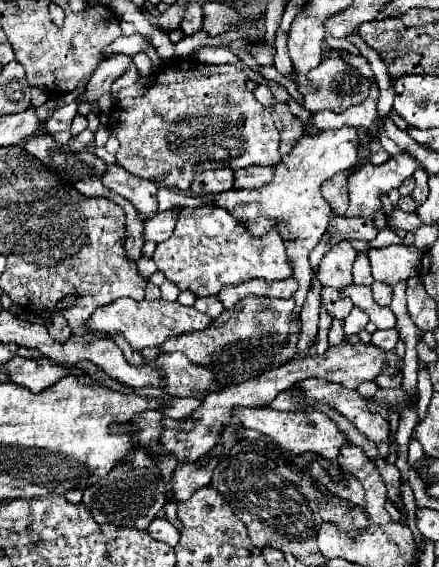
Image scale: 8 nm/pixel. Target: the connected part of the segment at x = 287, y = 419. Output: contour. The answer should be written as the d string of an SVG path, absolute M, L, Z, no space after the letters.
M235 408L233 414L241 420L243 428L263 432L267 438L271 438L279 450L289 452L291 456L301 456L305 452L315 452L327 460L335 460L339 456L339 450L349 444L349 438L345 432L339 430L339 426L319 410L311 412L277 412L271 408Z

